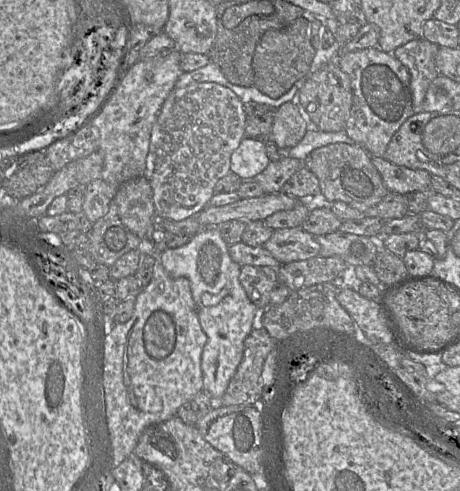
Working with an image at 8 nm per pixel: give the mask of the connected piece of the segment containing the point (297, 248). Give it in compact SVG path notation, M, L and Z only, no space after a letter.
M300 226L274 230L263 247L280 264L310 259L320 251L316 237Z

